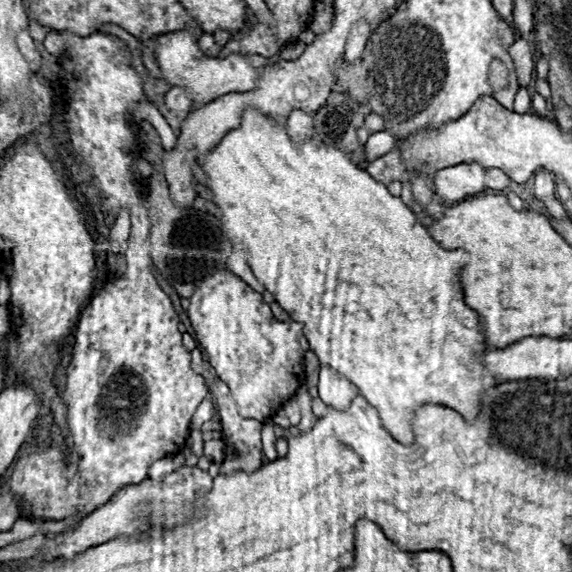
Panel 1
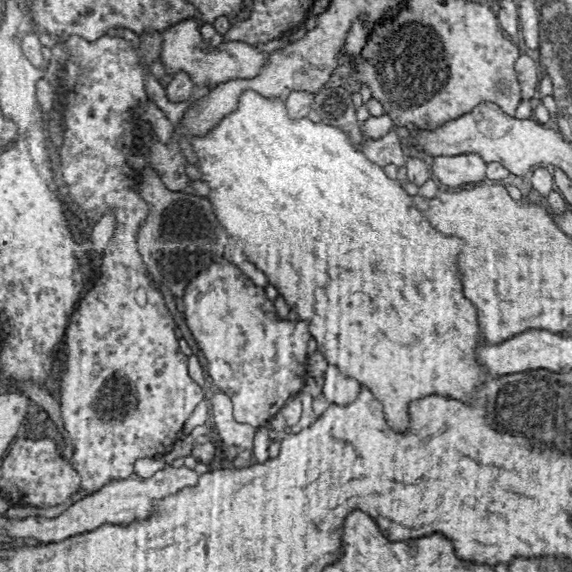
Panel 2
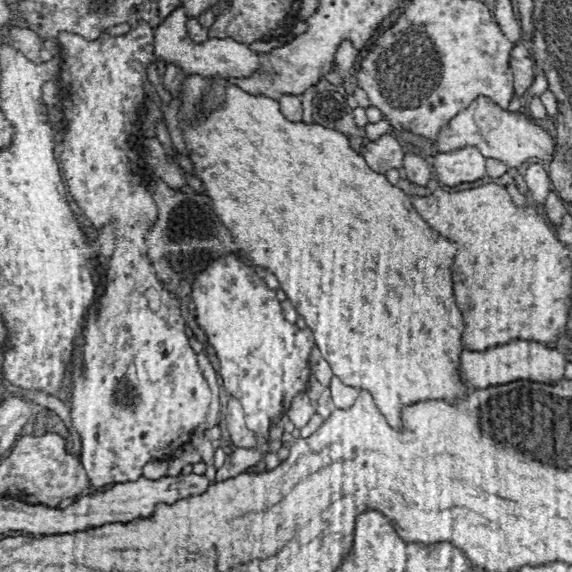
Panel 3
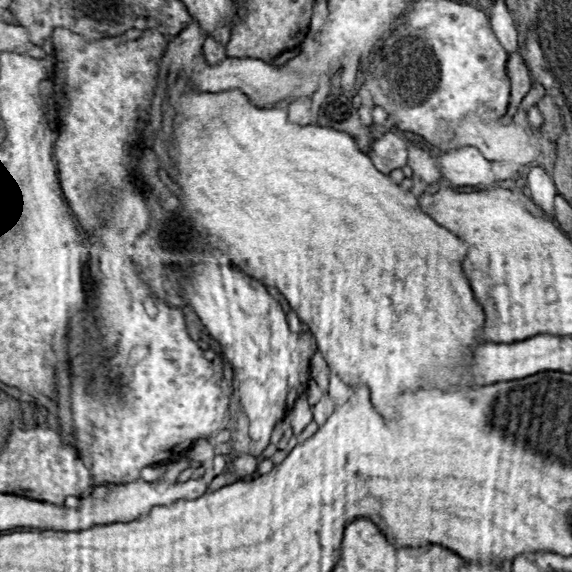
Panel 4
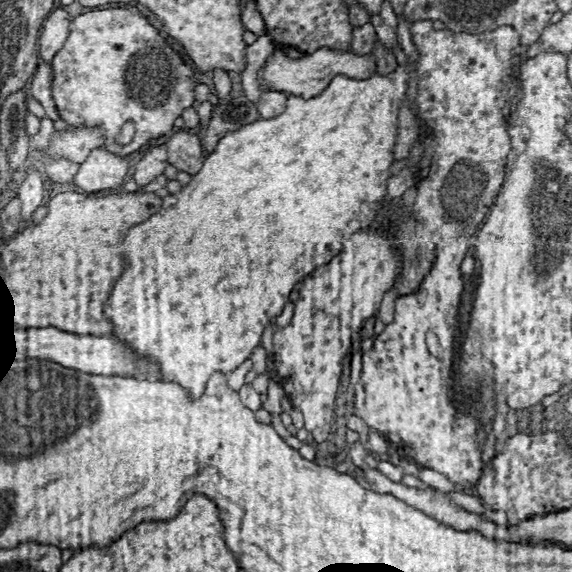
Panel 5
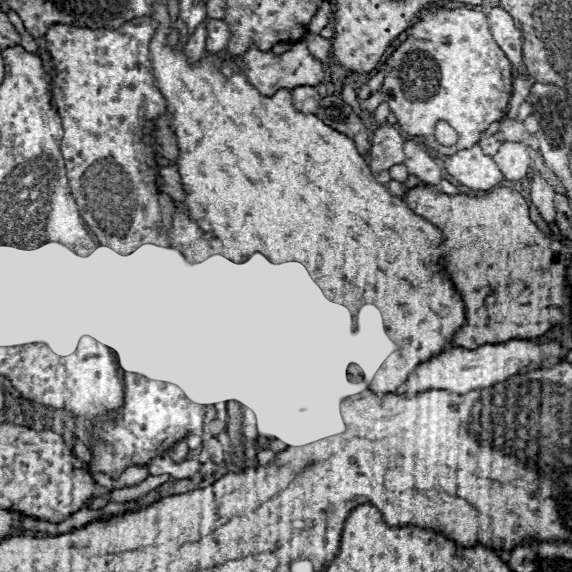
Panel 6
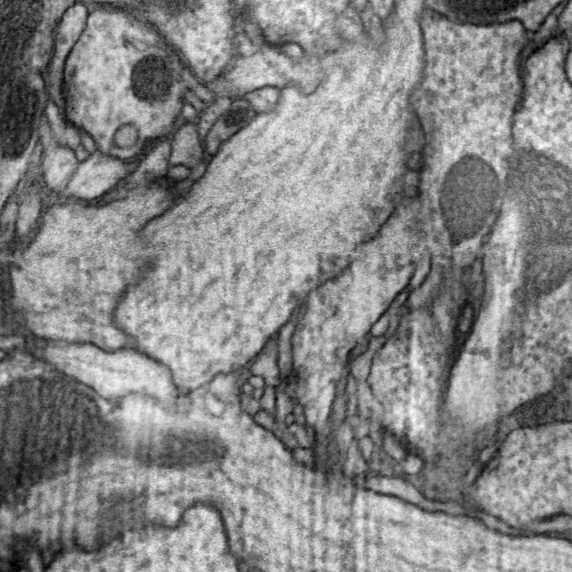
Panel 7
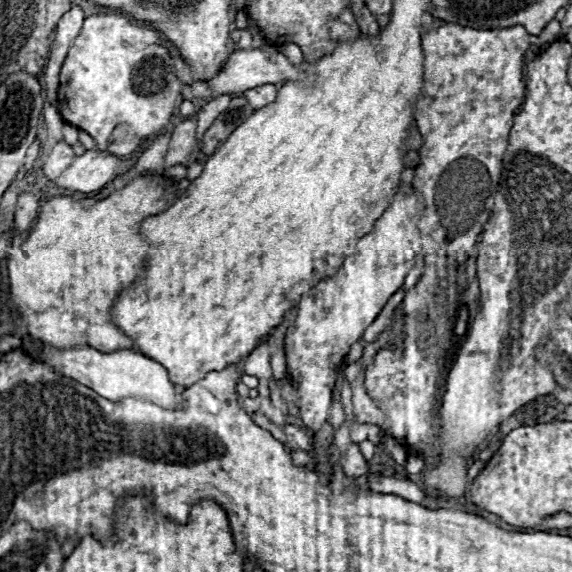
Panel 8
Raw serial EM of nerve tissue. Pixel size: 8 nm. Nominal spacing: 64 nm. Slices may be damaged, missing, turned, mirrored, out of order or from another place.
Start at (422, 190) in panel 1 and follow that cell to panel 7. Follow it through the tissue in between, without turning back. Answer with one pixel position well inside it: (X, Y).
(153, 168)

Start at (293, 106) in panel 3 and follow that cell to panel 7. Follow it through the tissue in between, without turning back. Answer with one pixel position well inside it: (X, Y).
(263, 99)

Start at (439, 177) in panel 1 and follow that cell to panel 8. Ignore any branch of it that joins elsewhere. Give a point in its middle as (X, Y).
(89, 171)

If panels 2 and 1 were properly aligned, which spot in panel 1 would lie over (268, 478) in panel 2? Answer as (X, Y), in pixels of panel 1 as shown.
(280, 478)

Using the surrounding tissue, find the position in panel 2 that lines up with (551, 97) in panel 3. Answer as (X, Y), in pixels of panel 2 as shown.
(555, 105)

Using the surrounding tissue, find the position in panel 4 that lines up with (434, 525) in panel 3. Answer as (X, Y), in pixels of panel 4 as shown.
(425, 528)

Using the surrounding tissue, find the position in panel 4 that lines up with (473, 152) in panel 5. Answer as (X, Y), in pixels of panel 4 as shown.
(92, 159)

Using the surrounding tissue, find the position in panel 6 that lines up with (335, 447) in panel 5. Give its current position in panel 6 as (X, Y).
(237, 448)

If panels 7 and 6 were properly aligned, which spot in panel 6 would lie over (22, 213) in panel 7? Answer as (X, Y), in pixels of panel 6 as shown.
(550, 202)

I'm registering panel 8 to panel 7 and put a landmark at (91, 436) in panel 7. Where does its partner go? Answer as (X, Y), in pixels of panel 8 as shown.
(98, 435)

